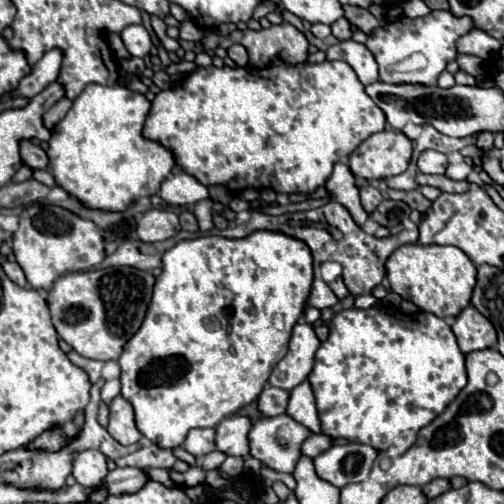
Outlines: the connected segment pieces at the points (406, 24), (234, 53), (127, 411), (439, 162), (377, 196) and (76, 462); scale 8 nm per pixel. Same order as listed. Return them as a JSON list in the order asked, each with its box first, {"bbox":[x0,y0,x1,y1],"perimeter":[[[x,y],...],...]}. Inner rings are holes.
[{"bbox":[367,11,477,85],"perimeter":[[[431,11],[425,17],[403,17],[369,33],[367,49],[379,65],[379,79],[385,83],[421,83],[435,85],[439,73],[457,57],[457,39],[477,29],[471,17],[457,17],[451,11]],[[425,66],[425,67],[424,67]],[[425,68],[425,69],[424,69]]]},{"bbox":[227,43,247,67],"perimeter":[[[235,43],[235,45],[231,45],[231,47],[227,49],[227,53],[229,53],[229,57],[231,57],[239,67],[245,67],[245,65],[247,65],[247,49],[245,49],[243,45]]]},{"bbox":[107,395,141,445],"perimeter":[[[121,395],[115,397],[109,405],[109,427],[107,431],[121,443],[121,445],[131,445],[141,439],[139,429],[135,427],[133,419],[133,407],[127,403]]]},{"bbox":[419,151,447,175],"perimeter":[[[423,151],[419,161],[419,171],[421,173],[433,173],[433,175],[445,175],[447,169],[447,157],[439,151]]]},{"bbox":[359,179,381,213],"perimeter":[[[359,179],[359,187],[361,187],[361,203],[363,203],[365,211],[371,213],[381,203],[381,193],[363,179]]]},{"bbox":[73,449,107,487],"perimeter":[[[97,449],[81,451],[73,459],[73,477],[85,487],[97,487],[107,473],[107,457]]]}]

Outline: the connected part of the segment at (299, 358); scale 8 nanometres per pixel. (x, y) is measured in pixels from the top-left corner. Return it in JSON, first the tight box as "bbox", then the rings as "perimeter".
{"bbox":[269,323,321,391],"perimeter":[[[297,323],[293,327],[289,351],[271,371],[269,385],[291,391],[301,381],[305,381],[313,369],[313,357],[315,357],[315,351],[319,349],[319,343],[321,341],[317,339],[313,325]]]}

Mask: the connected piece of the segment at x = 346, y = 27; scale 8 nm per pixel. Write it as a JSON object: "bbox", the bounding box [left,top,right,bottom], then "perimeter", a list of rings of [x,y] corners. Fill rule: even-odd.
{"bbox":[331,17,351,41],"perimeter":[[[343,17],[343,19],[337,19],[337,21],[331,25],[331,29],[333,29],[333,35],[335,35],[339,41],[351,39],[351,25],[347,23],[345,17]]]}

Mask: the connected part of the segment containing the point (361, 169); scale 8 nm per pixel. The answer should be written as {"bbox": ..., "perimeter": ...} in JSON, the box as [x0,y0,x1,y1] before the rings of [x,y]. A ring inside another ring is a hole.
{"bbox":[349,131,413,179],"perimeter":[[[379,131],[367,137],[351,155],[349,167],[355,177],[387,179],[407,169],[413,153],[413,141],[403,133]]]}

